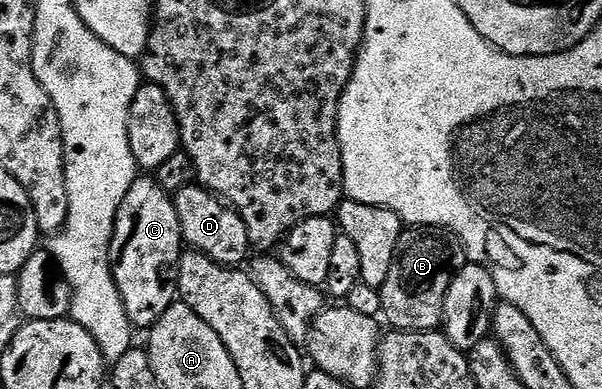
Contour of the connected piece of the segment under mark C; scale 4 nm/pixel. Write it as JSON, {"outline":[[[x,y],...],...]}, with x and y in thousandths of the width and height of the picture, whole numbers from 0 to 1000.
{"outline":[[[256,452],[226,455],[214,494],[208,494],[208,514],[201,514],[198,527],[181,648],[188,720],[194,735],[194,751],[201,756],[201,771],[219,841],[256,838],[257,828],[267,823],[267,812],[274,812],[279,792],[291,779],[297,753],[297,671],[306,648],[307,625],[301,576],[294,566],[289,506],[267,483],[267,473]]]}

